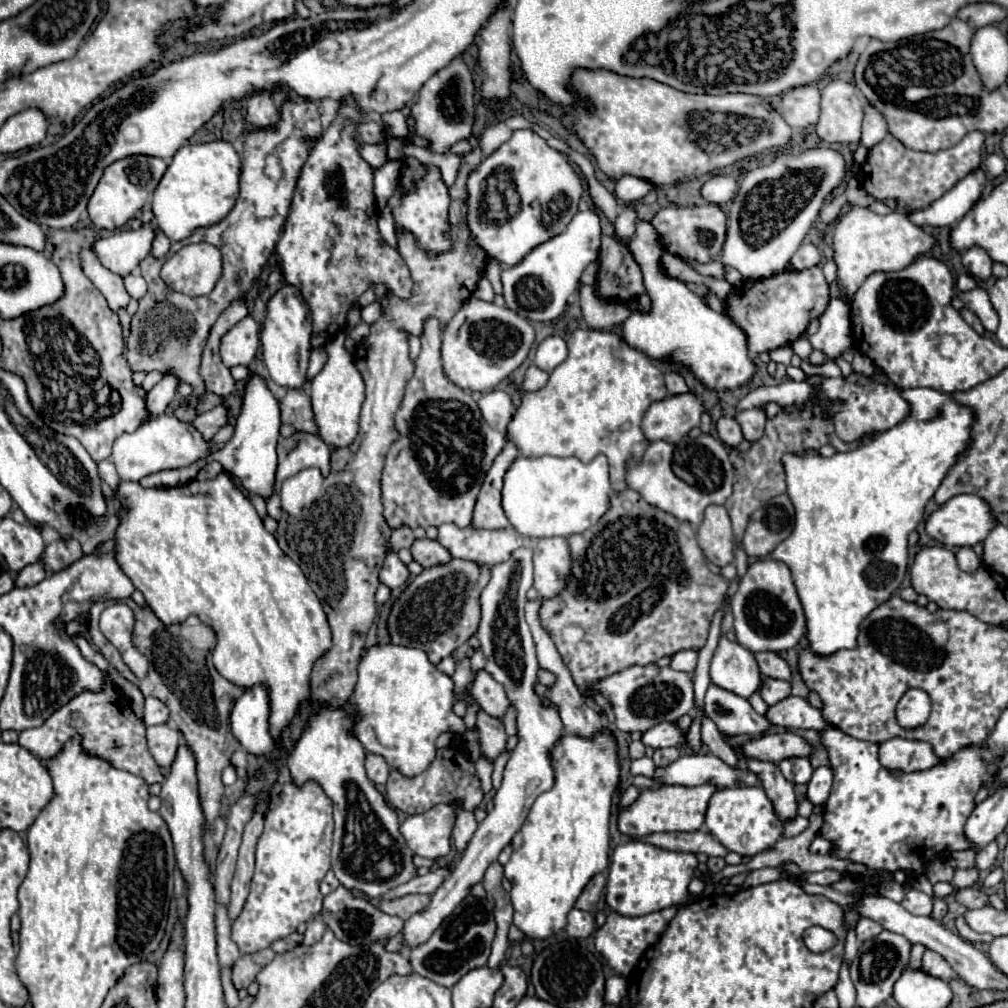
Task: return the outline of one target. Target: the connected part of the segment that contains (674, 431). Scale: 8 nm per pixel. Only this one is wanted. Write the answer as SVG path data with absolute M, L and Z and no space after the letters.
M695 392L667 396L665 400L657 400L649 406L643 416L641 430L649 442L677 442L687 436L691 428L701 424L703 412L703 402Z

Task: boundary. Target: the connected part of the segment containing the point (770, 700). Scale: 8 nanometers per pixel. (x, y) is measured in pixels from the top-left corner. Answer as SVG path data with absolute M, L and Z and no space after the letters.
M765 678L759 688L759 694L767 704L777 704L777 700L783 700L791 694L791 684L777 678Z

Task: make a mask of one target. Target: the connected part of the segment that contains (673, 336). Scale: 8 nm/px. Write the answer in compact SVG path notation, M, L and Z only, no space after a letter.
M639 222L633 240L629 242L629 250L637 258L637 264L643 270L645 288L651 298L649 312L641 310L637 300L629 300L625 306L631 310L629 320L623 324L623 338L629 346L643 350L649 358L665 360L671 358L689 366L695 376L709 386L711 390L723 388L739 388L753 380L757 366L749 358L747 336L745 332L725 314L711 312L711 308L701 302L683 282L669 278L661 266L659 258L663 248L659 244L659 236L649 222Z

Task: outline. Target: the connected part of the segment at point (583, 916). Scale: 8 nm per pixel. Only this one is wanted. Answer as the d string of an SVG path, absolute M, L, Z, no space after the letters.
M573 908L569 914L567 914L567 928L565 932L571 936L571 938L587 938L595 928L595 918L591 912L583 912L583 910L577 910Z

